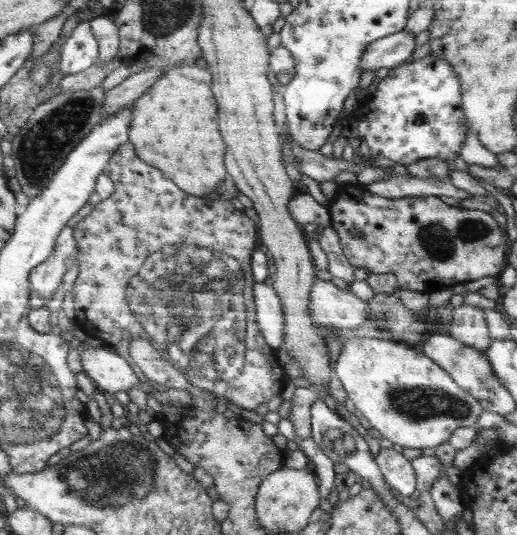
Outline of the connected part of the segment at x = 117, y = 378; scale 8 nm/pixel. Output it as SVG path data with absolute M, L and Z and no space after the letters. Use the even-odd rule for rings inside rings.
M109 346L87 347L81 353L83 372L93 379L96 388L116 394L140 387L140 380L131 369L124 356L114 352Z

